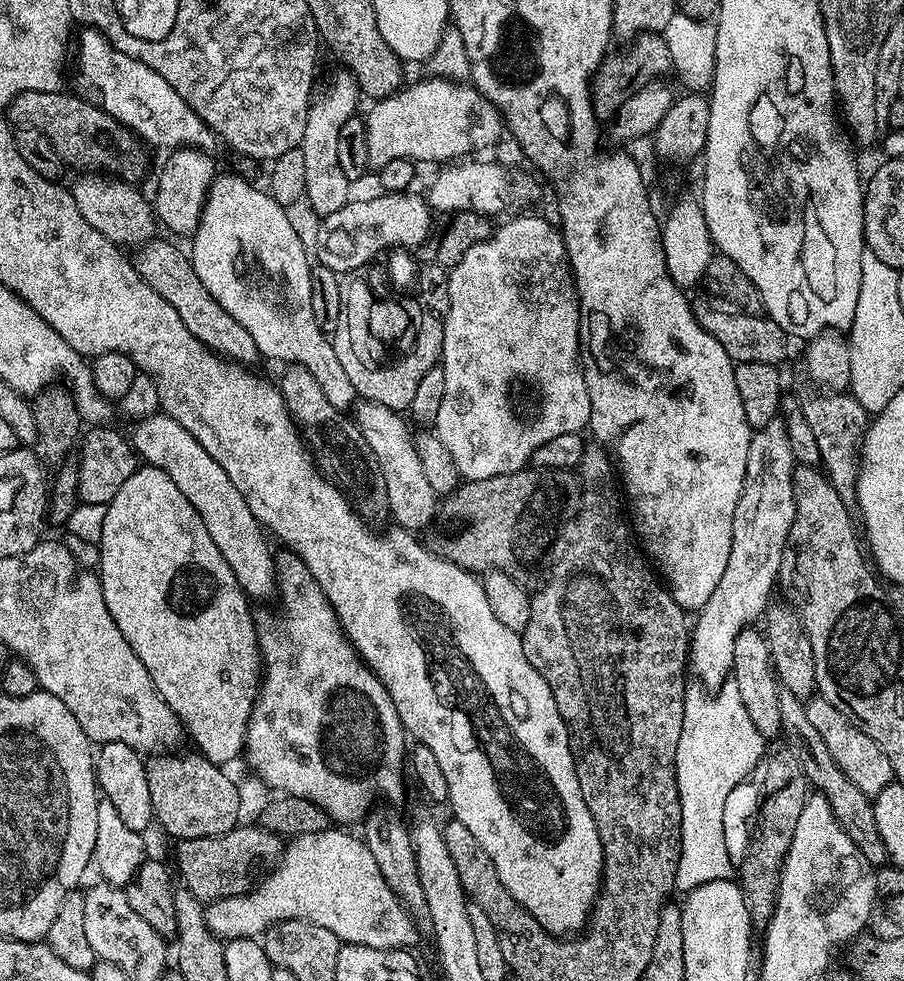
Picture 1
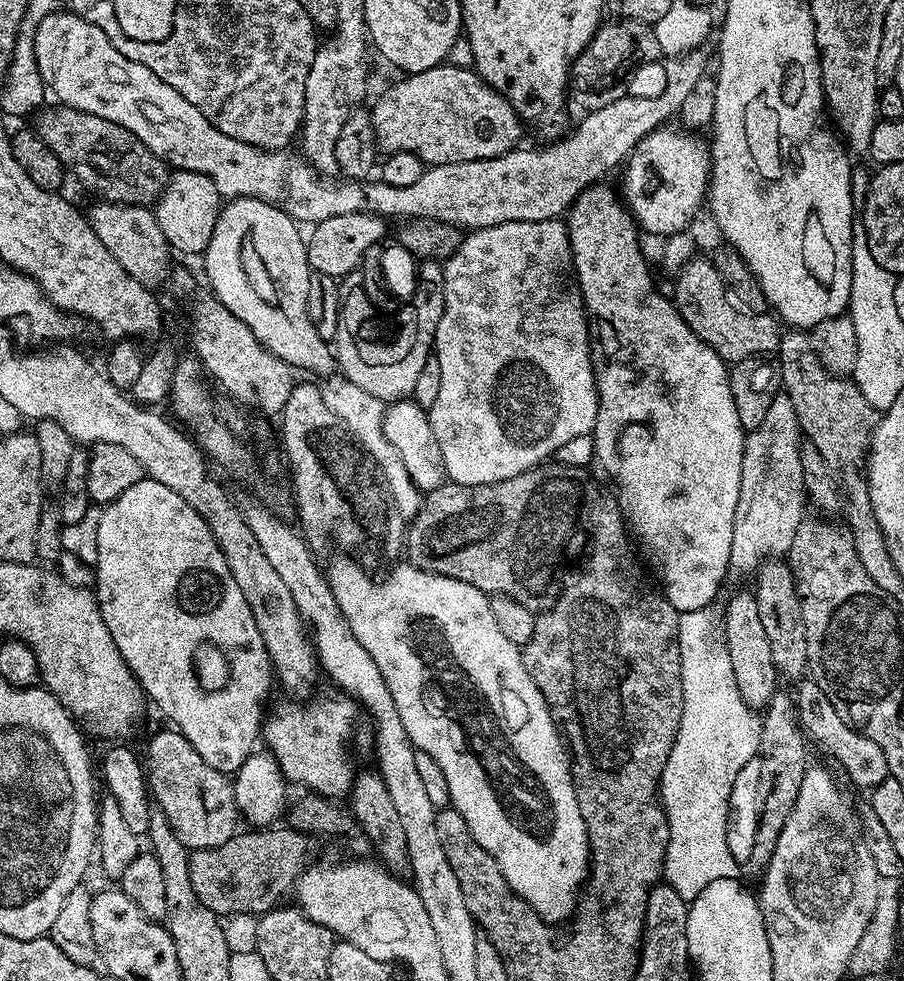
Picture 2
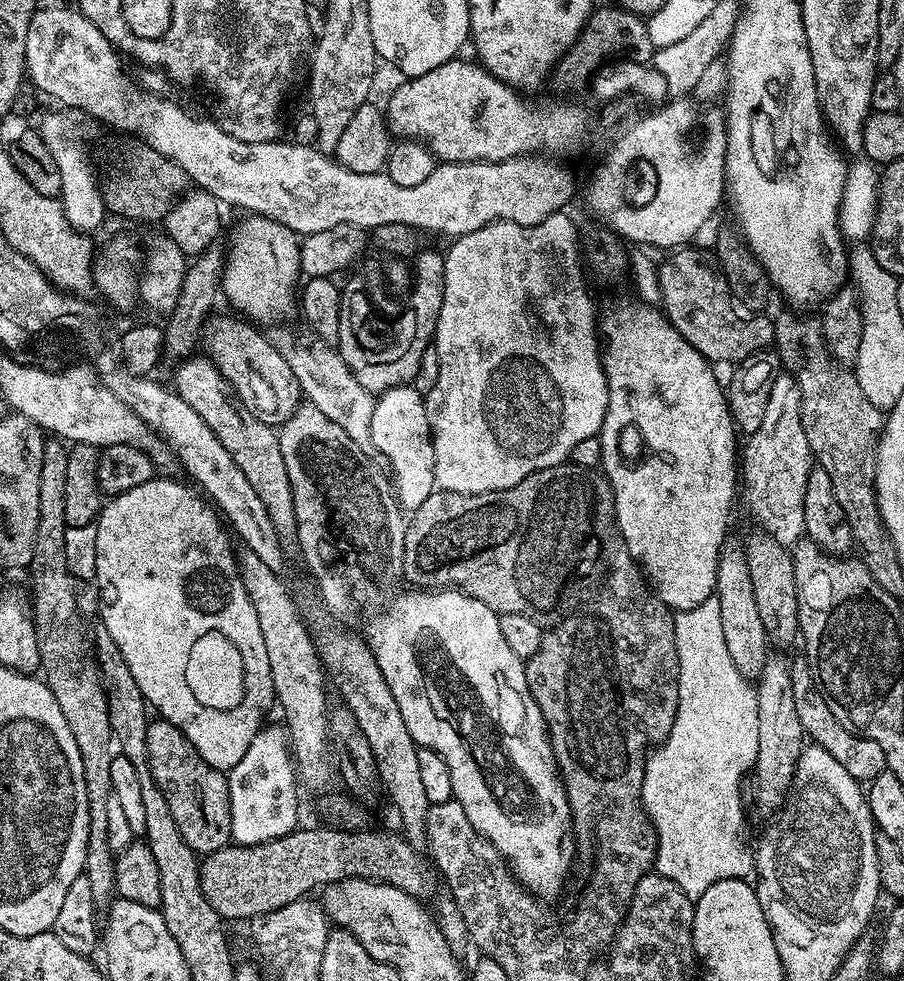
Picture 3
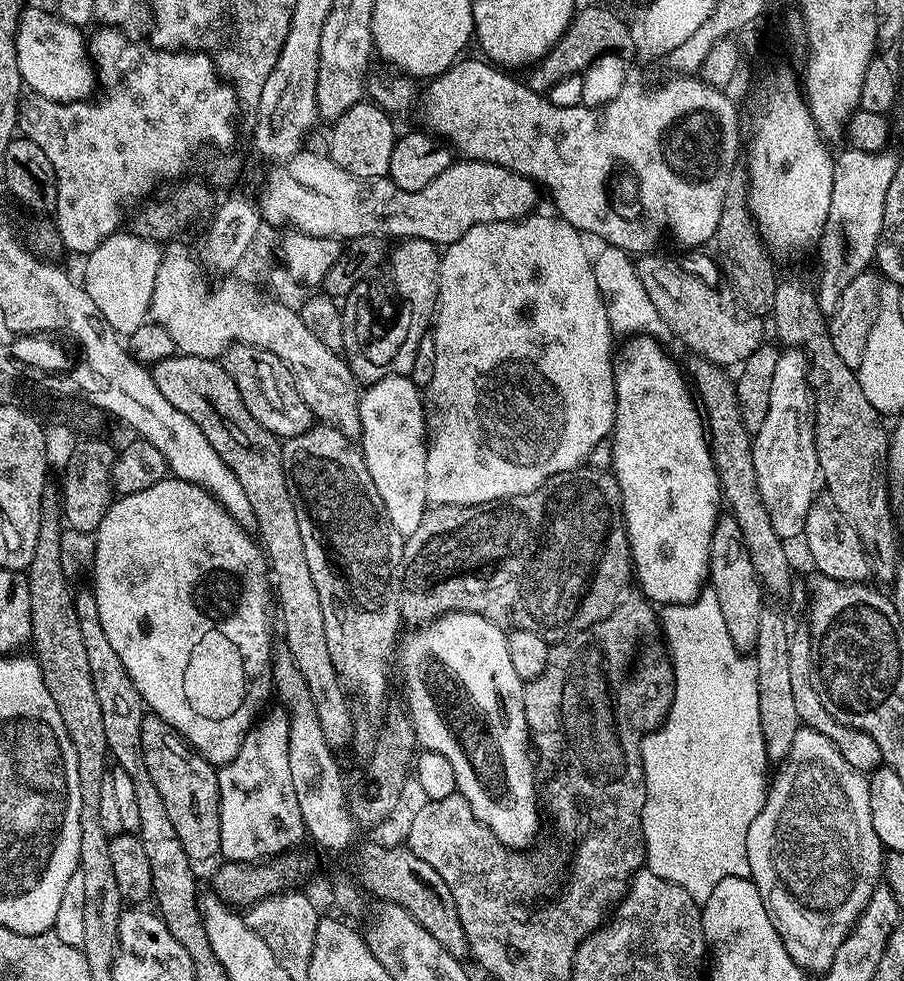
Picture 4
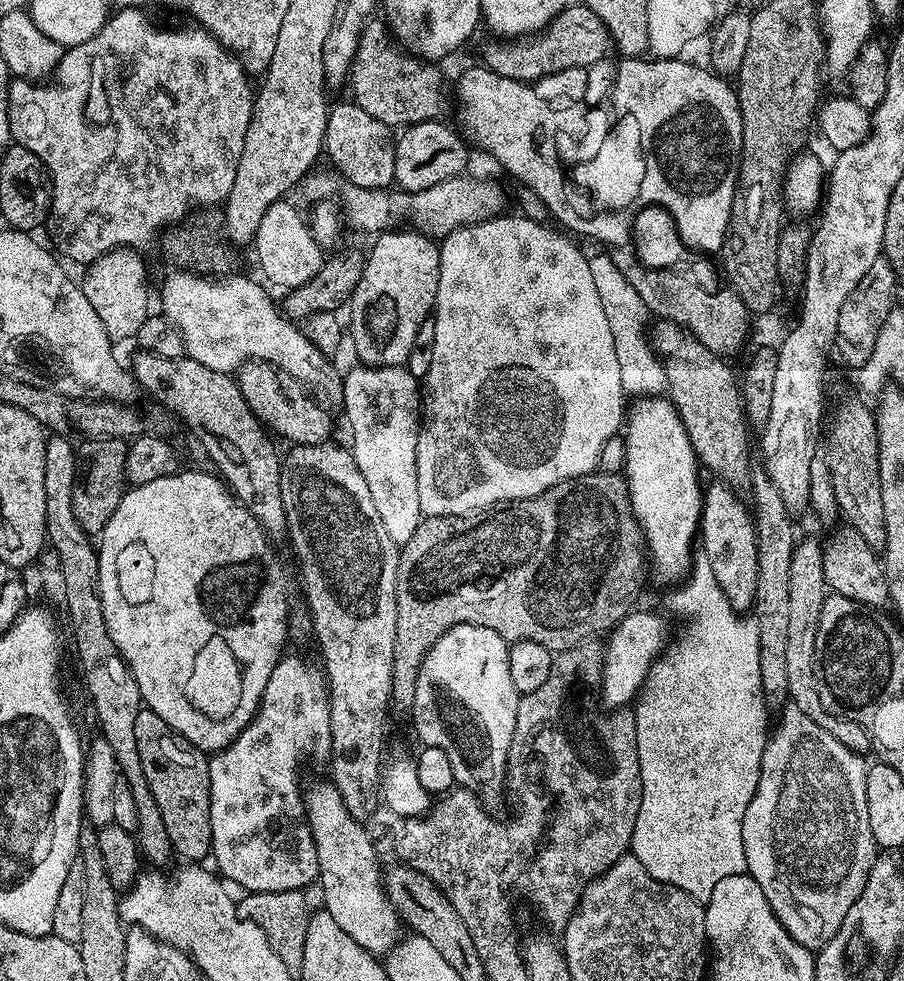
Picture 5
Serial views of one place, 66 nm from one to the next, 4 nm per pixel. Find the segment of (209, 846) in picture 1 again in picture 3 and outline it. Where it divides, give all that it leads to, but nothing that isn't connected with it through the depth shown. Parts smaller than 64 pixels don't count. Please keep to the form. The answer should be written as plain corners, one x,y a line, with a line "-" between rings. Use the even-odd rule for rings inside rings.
300,826
297,827
295,832
286,834
282,838
274,838
270,842
262,842
254,846
229,842
222,850
214,850
213,852
207,853
207,855
200,860
200,885
202,886
202,894
206,894
206,902
210,902
210,906
214,906
214,910
220,915
220,919
225,922
231,922
231,920
245,920
245,922
251,922
262,914
270,914
270,910
278,910
290,902
305,899
305,897
311,893
308,892
311,888
318,887
317,889
319,889
321,886
336,884
339,880
349,880
355,876
361,876
364,880
374,880
378,884
389,884
398,890
402,890
406,894
416,897
416,899
421,902
428,902
428,899
435,894
435,869
429,864
427,859
424,861
423,858
416,853
419,851
417,851
413,845
409,844
403,835
397,834
397,836
387,836
384,832
372,832
373,830
365,830
363,832
341,832
340,829
331,826
320,827
324,828
304,828
304,826

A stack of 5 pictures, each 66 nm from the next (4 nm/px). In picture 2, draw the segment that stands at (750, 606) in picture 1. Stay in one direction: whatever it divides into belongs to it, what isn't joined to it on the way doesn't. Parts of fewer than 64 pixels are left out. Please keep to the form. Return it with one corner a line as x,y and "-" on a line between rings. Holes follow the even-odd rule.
786,394
774,398
762,426
747,433
742,454
742,486
738,494
738,510
734,510
734,542
730,542
730,562
728,571
733,577
751,577
756,569
769,558
783,557
798,534
798,526
806,519
806,497
804,495
804,475
800,445
802,433
798,414
794,414
794,402

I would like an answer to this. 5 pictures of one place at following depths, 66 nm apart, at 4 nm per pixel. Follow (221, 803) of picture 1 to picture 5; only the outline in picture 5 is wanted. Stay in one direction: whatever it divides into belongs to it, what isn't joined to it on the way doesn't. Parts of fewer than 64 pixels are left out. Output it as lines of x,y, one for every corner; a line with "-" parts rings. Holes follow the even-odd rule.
146,706
141,707
138,719
134,721
134,738
138,738
138,758
142,758
146,786
150,786
154,802
158,802
173,853
181,856
184,862
207,861
212,851
209,757
177,736
169,724
162,722
162,718

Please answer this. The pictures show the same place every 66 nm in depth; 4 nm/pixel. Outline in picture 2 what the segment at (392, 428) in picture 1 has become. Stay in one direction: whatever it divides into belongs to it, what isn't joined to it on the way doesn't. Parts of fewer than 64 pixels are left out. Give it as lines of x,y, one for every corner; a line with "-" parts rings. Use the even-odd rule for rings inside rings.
340,374
327,377
319,387
322,398
326,400
326,406
334,410
334,414
344,423
348,433
356,439
357,444
367,452
368,457
380,469
400,517
405,522
411,522
420,513
422,493
419,486
410,478
410,474
406,474
406,466
402,463
402,458
398,458
398,450
394,450
394,446
390,446
390,438
386,438
385,401
374,398
374,394
366,394
362,386
354,386
354,382
345,380

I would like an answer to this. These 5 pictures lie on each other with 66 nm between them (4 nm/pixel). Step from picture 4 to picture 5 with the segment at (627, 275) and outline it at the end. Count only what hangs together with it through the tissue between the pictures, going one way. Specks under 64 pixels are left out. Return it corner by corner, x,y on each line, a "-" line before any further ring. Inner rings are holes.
609,253
591,255
588,260
598,298
601,299
602,310
605,311
606,322
609,323
610,334
613,335
614,352
617,355
625,393
634,398
661,397
667,391
668,379
665,376
664,365
656,356
648,339
648,325
646,326
648,320
650,322
648,308
642,302
641,295
637,294
632,284
629,284
616,268

